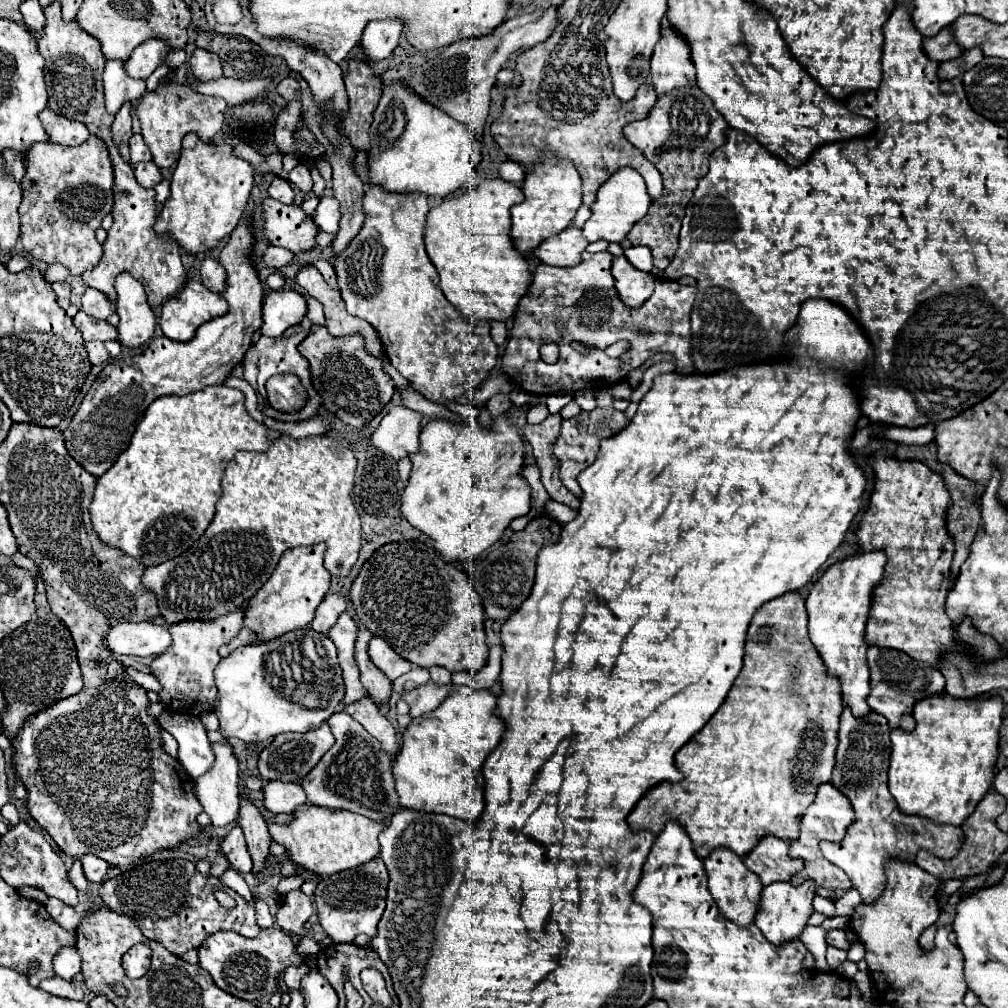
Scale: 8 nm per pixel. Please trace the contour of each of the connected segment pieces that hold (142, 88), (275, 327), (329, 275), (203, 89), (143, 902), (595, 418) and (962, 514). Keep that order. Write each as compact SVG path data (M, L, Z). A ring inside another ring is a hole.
M106 61L104 67L104 95L108 113L116 113L124 101L134 101L146 93L146 81L134 79L126 73L124 61Z
M270 291L262 301L260 335L280 337L306 315L306 299L298 291Z
M318 259L314 265L316 265L316 269L324 275L324 279L326 279L334 289L338 289L338 277L336 277L336 273L334 273L334 259Z
M220 77L216 81L210 83L200 83L200 81L192 81L192 87L198 93L204 95L218 95L222 97L230 107L238 105L242 101L254 99L264 95L268 81L266 79L252 79L252 81L242 81L242 79L228 79L228 77Z
M184 859L148 861L132 867L130 871L104 881L100 897L110 911L132 917L148 939L162 943L174 955L184 955L188 949L200 947L220 929L236 931L244 937L256 937L260 933L254 903L248 903L238 893L224 887L216 877L200 875L196 865ZM214 891L226 891L236 899L236 907L232 911L220 907Z
M596 407L594 411L582 411L580 415L566 419L562 423L560 437L554 443L554 455L560 461L560 479L562 483L576 495L582 497L582 489L576 481L576 477L594 463L598 451L600 451L600 441L604 437L612 437L618 431L622 431L628 425L628 417L622 411L616 411L614 407Z
M930 461L930 469L942 475L946 489L952 495L952 507L948 509L948 531L956 541L956 553L952 561L952 575L956 577L960 565L970 553L970 543L974 541L980 523L980 503L976 497L976 481L958 475L950 465L940 461Z

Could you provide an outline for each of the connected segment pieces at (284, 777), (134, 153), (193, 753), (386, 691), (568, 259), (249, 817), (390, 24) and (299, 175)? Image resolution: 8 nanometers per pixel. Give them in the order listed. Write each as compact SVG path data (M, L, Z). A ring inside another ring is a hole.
M324 723L318 729L312 729L308 733L282 733L276 735L276 739L260 753L258 759L258 771L266 781L294 781L298 783L302 777L306 777L318 761L324 757L324 753L334 745L334 737L330 733L330 725Z
M132 135L132 139L130 139L130 161L132 163L150 161L150 149L142 141L142 135Z
M164 709L158 723L174 735L178 741L178 761L190 777L200 777L214 765L212 743L206 737L206 729L194 715L184 715L172 709Z
M364 627L358 631L356 663L360 667L360 681L376 705L386 705L392 695L392 681L388 677L384 677L384 673L380 673L380 669L376 669L368 657L370 637L372 635Z
M568 227L564 233L544 241L544 245L540 245L540 249L536 249L534 255L546 265L574 267L580 263L580 257L586 247L588 241L582 237L582 230Z
M246 797L240 799L240 813L238 813L238 825L244 831L248 851L254 861L254 873L264 873L264 861L270 855L270 833L266 829L266 821L260 813L260 809Z
M402 19L370 21L364 29L364 35L362 35L364 53L374 61L386 59L396 49L402 33L404 33Z
M296 165L296 167L290 171L290 181L292 181L296 187L306 187L306 193L312 191L312 177L310 177L310 171L308 171L304 165Z

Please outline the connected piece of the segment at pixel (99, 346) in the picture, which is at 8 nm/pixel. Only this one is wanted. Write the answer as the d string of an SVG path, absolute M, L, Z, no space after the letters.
M90 341L90 343L86 343L86 349L88 349L88 357L90 357L90 361L92 361L94 365L104 363L104 361L108 361L108 357L110 357L102 341Z

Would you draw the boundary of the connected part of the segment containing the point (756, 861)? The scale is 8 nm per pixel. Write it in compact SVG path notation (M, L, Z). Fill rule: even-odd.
M764 835L758 839L756 847L742 861L760 877L762 885L770 885L772 881L788 881L804 867L800 859L792 859L788 855L788 843L774 835Z

